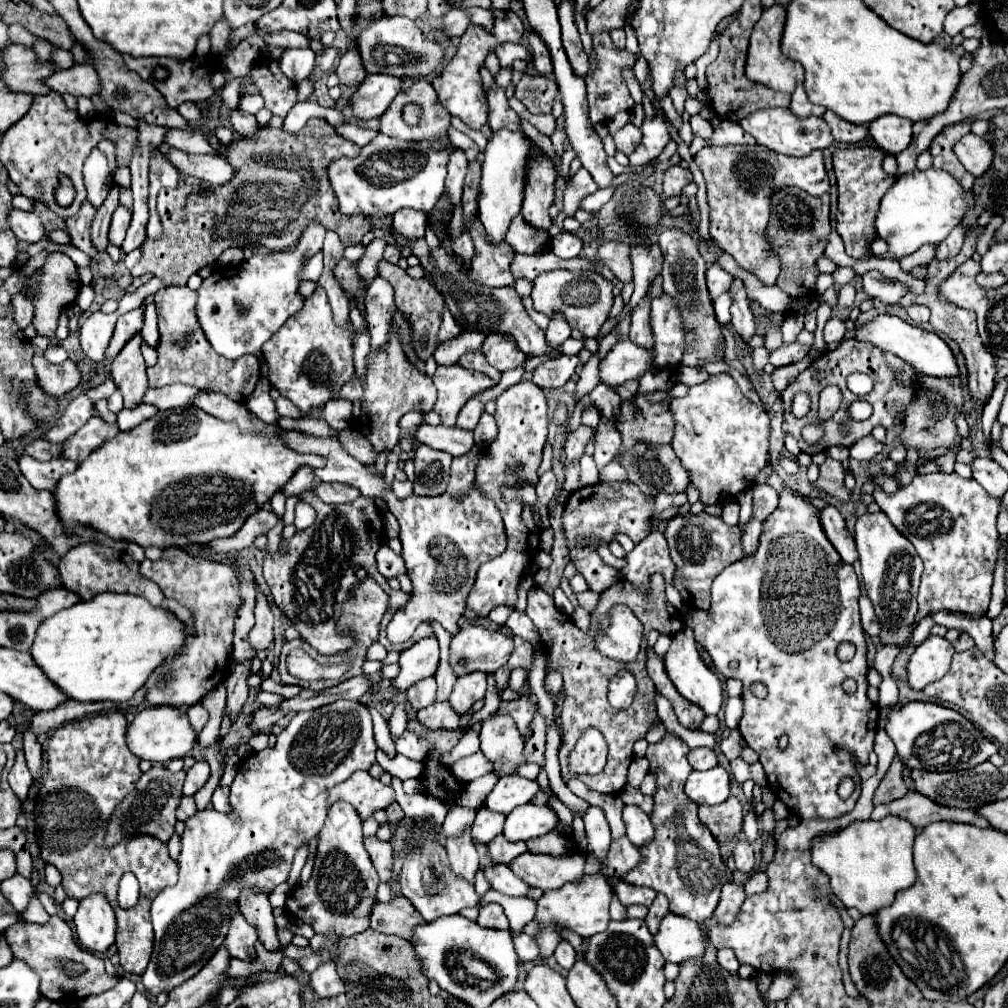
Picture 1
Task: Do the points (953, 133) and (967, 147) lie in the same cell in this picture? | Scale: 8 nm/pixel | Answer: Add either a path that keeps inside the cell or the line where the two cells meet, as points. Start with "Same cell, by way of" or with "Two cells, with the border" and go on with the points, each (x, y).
Two cells, with the border (971, 133), (966, 134), (954, 146), (954, 152), (958, 160), (963, 164), (963, 167), (975, 177)

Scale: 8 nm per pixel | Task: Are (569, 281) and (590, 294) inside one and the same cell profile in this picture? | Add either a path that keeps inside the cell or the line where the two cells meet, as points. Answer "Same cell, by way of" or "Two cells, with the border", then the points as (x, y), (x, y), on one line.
Same cell, by way of (580, 288)

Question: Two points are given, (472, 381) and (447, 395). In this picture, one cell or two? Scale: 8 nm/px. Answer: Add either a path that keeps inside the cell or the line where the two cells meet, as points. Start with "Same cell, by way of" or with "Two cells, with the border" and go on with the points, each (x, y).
Same cell, by way of (459, 382)

